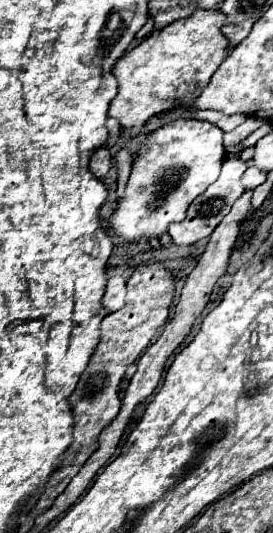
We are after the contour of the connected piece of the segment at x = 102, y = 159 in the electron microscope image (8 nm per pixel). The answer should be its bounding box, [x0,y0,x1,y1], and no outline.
[90,147,112,179]

